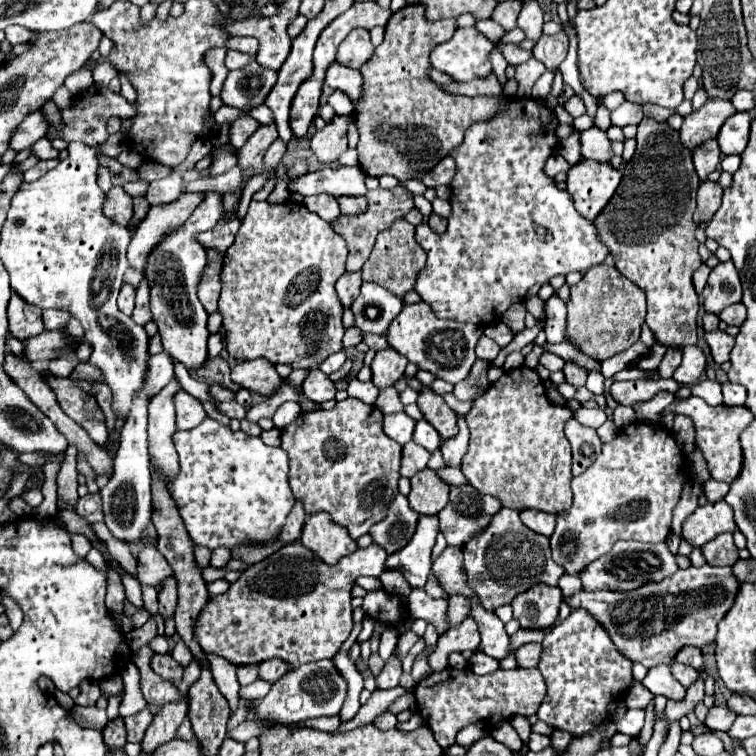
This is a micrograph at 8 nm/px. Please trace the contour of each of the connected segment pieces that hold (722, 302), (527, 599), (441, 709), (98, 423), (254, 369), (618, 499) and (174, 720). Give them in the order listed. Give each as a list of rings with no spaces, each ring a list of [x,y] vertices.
[[[731,260],[719,262],[711,270],[703,296],[705,296],[705,302],[703,302],[705,310],[715,314],[719,314],[725,306],[741,302],[741,282]]]
[[[535,584],[527,592],[513,598],[513,616],[521,628],[547,628],[553,626],[563,600],[559,586]]]
[[[469,666],[459,670],[459,674],[445,668],[423,678],[413,688],[413,694],[423,722],[433,730],[439,746],[447,750],[455,742],[457,732],[467,724],[493,728],[497,722],[509,720],[515,714],[535,714],[545,696],[545,680],[537,668],[497,670],[487,676],[477,676]]]
[[[49,376],[49,380],[51,380],[51,388],[55,390],[57,400],[61,408],[65,410],[65,414],[71,416],[79,426],[83,426],[95,442],[105,444],[109,438],[109,432],[105,426],[105,414],[101,412],[97,400],[91,394],[83,392],[69,378]]]
[[[247,360],[239,362],[231,370],[231,380],[251,392],[257,392],[261,396],[273,396],[281,390],[281,376],[277,374],[275,366],[271,362],[259,360]]]
[[[634,422],[624,427],[617,438],[603,444],[603,452],[587,472],[573,478],[573,506],[567,514],[557,516],[555,532],[551,534],[553,560],[565,568],[565,574],[579,576],[593,560],[605,556],[617,540],[639,540],[639,542],[667,542],[671,534],[673,508],[681,500],[683,488],[691,482],[689,464],[677,446],[675,438],[665,430],[661,422],[655,424]]]
[[[181,698],[177,702],[167,702],[159,708],[159,712],[153,716],[153,722],[149,724],[145,738],[141,742],[143,752],[153,752],[159,744],[177,738],[175,732],[179,728],[179,724],[183,722],[183,718],[187,716],[187,700]]]

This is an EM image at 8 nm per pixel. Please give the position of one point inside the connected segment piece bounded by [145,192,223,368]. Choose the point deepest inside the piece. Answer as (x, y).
(174, 268)

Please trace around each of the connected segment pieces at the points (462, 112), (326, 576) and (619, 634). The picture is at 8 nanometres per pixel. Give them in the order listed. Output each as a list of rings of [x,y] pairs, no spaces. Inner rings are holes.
[[[409,4],[395,12],[387,26],[385,26],[385,40],[375,48],[375,54],[371,56],[369,62],[361,68],[361,74],[365,76],[365,92],[363,92],[363,102],[357,104],[357,126],[359,126],[359,166],[365,174],[369,176],[381,176],[381,174],[391,174],[399,182],[413,180],[413,178],[423,178],[427,172],[431,172],[445,156],[453,152],[455,146],[463,140],[463,132],[471,122],[489,118],[499,106],[505,104],[505,96],[495,96],[495,98],[469,98],[469,96],[457,96],[445,92],[437,82],[431,80],[429,70],[431,66],[431,52],[439,42],[447,42],[457,30],[457,20],[455,18],[443,18],[443,20],[427,20],[425,18],[425,6],[423,4]]]
[[[299,542],[279,548],[269,558],[243,570],[241,578],[231,584],[225,594],[211,596],[195,622],[195,638],[205,652],[227,658],[229,662],[241,666],[249,662],[263,662],[267,658],[283,658],[291,662],[291,668],[317,662],[321,658],[333,658],[339,646],[347,640],[353,630],[351,620],[351,586],[357,576],[379,576],[387,562],[387,552],[379,544],[361,548],[355,554],[339,560],[335,566],[327,566],[311,550],[303,548]]]
[[[687,568],[677,570],[671,578],[659,584],[647,584],[633,592],[579,592],[567,598],[571,608],[585,608],[607,626],[615,646],[633,662],[641,662],[651,668],[657,664],[669,664],[677,650],[683,646],[703,648],[717,636],[717,624],[729,612],[739,592],[741,582],[733,574],[733,568]]]

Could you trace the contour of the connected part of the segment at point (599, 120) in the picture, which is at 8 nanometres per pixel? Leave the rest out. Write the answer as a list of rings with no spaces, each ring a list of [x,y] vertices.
[[[597,98],[597,114],[595,114],[595,124],[599,126],[599,128],[603,128],[603,130],[607,130],[609,128],[609,124],[611,124],[611,112],[601,104],[601,100],[603,98]]]

